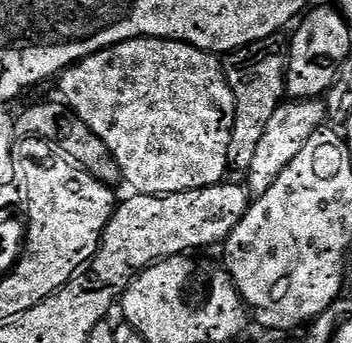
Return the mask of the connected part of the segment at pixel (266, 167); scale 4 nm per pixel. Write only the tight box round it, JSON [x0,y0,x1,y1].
[244,97,328,197]

